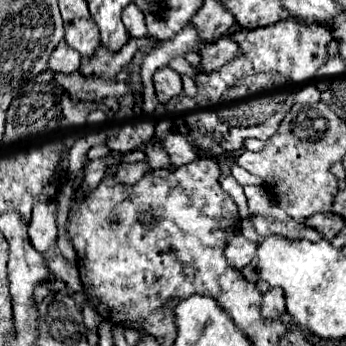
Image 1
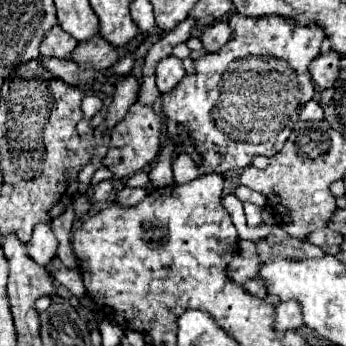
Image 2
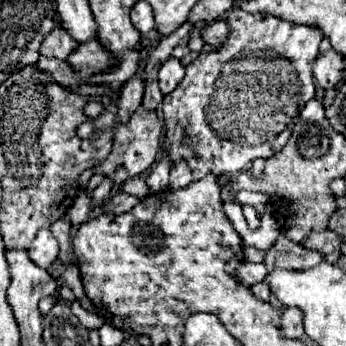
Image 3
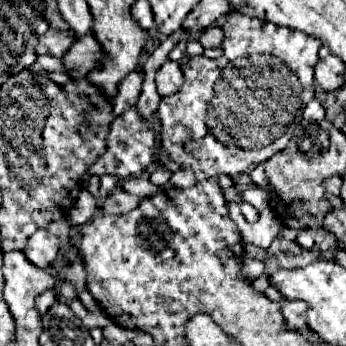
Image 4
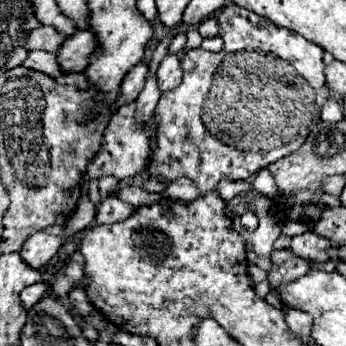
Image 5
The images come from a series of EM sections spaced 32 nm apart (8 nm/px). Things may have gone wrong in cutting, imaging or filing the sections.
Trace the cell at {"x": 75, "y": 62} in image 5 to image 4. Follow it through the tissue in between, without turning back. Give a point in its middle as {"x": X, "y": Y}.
{"x": 86, "y": 55}

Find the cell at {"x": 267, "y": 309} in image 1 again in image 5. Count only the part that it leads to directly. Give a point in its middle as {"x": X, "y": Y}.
{"x": 300, "y": 323}

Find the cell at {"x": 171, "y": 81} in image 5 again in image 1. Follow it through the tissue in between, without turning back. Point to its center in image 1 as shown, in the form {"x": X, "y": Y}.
{"x": 167, "y": 83}

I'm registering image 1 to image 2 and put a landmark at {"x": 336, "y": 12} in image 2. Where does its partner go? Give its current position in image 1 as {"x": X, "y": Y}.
{"x": 342, "y": 18}

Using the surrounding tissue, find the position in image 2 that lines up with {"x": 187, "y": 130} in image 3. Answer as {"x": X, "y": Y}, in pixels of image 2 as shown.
{"x": 189, "y": 132}

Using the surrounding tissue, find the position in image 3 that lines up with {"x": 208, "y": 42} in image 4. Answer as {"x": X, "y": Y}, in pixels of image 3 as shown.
{"x": 210, "y": 39}

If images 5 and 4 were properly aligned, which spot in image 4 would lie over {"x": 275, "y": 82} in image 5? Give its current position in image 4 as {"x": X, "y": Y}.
{"x": 268, "y": 83}

